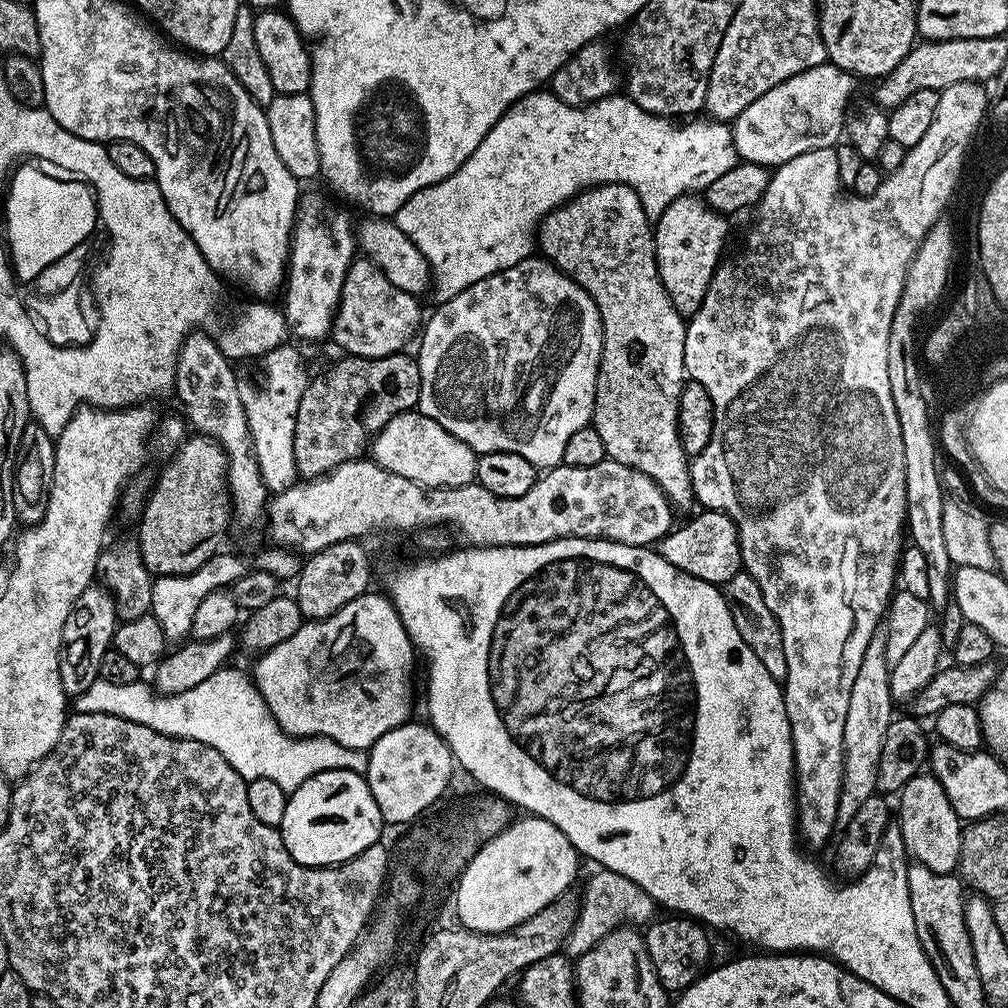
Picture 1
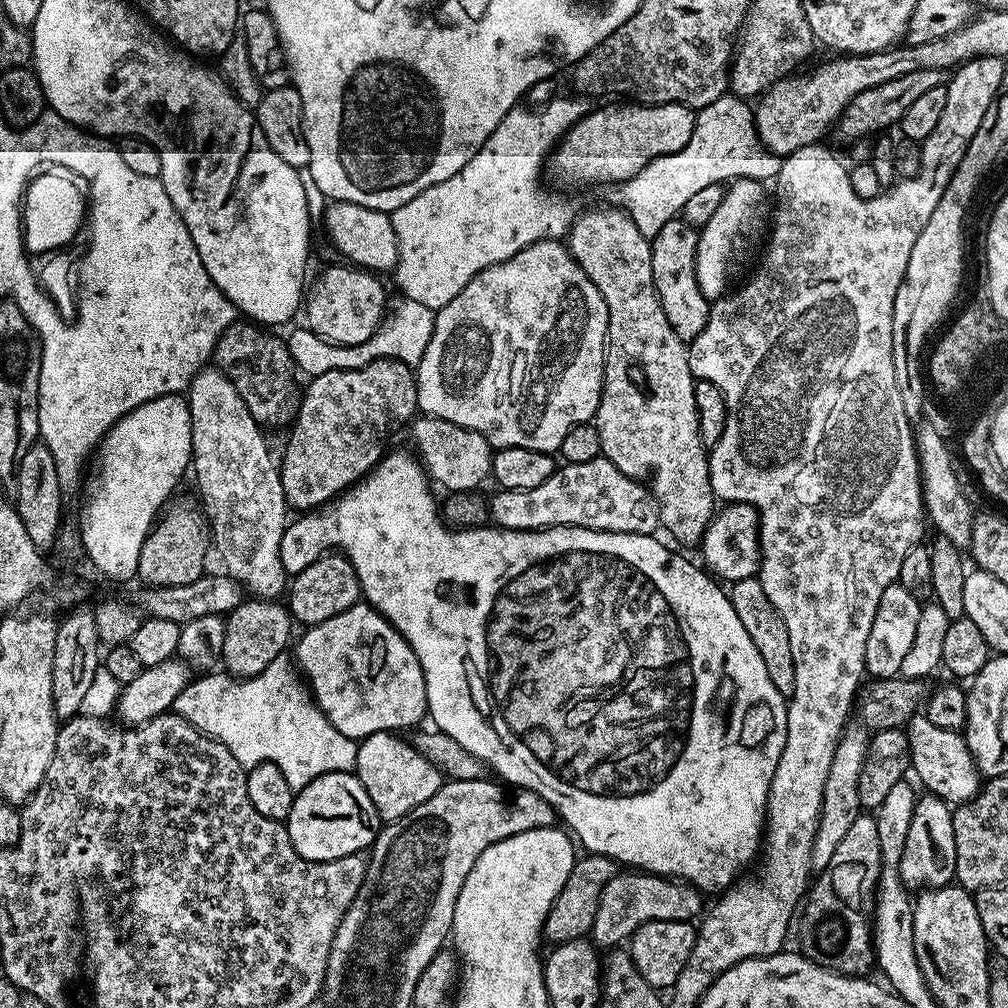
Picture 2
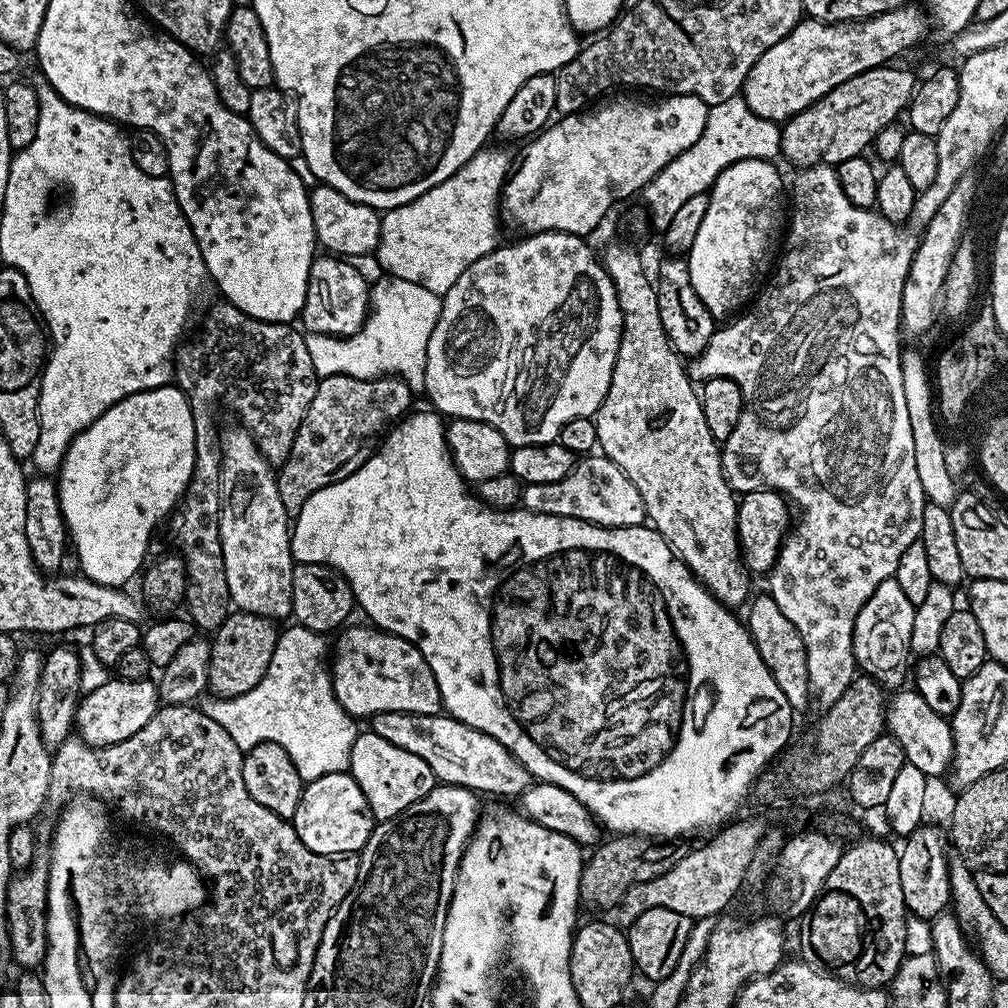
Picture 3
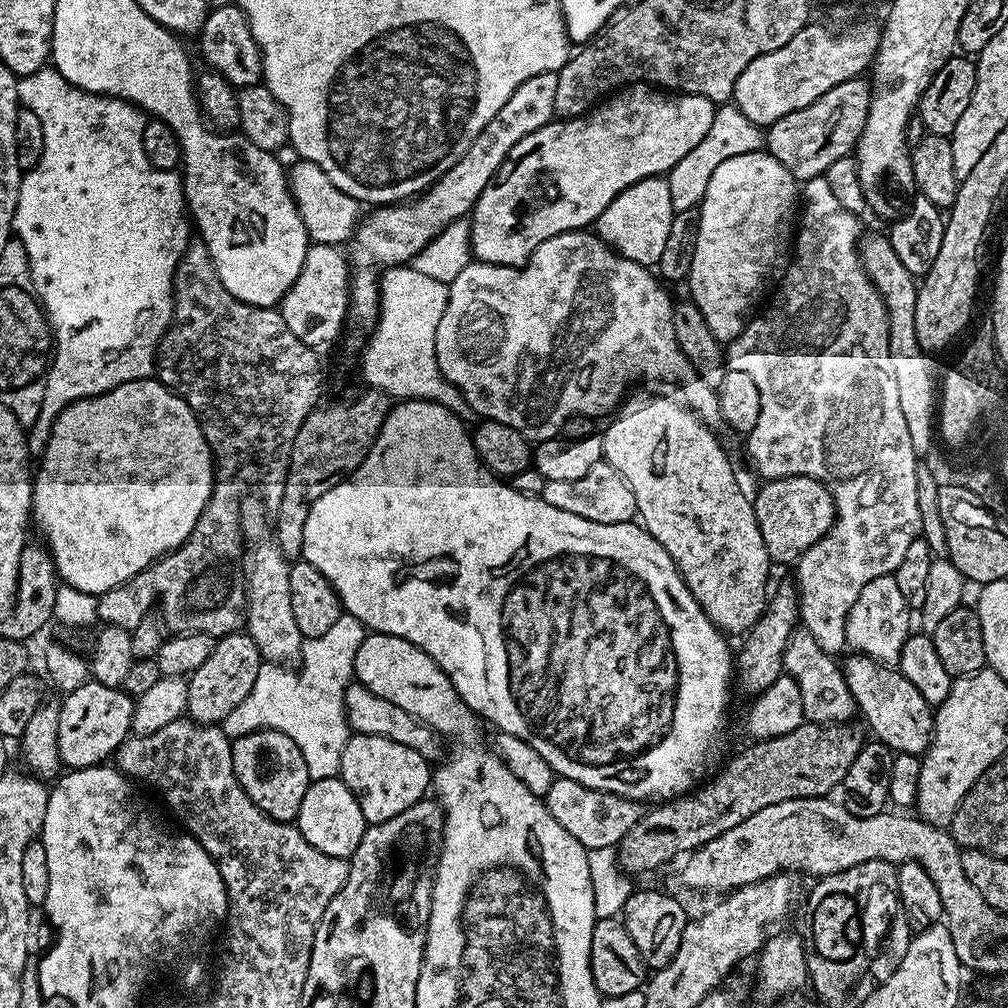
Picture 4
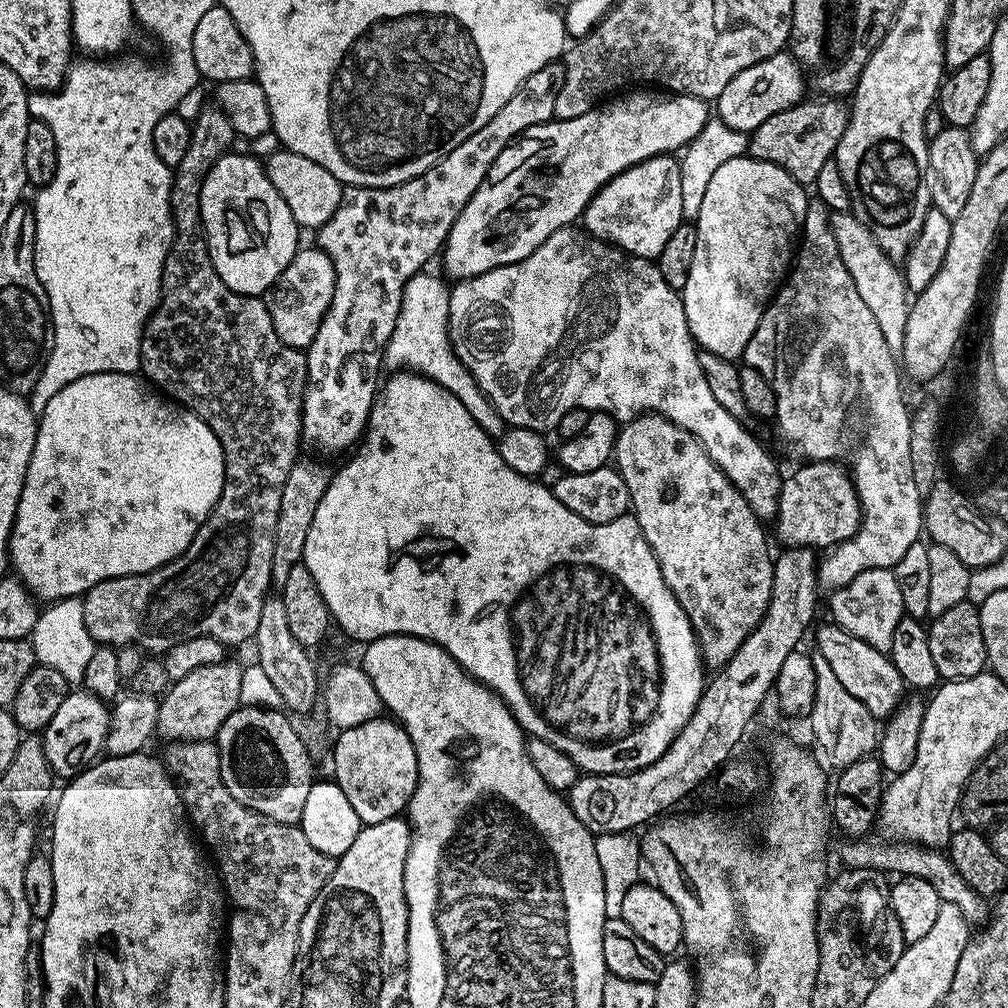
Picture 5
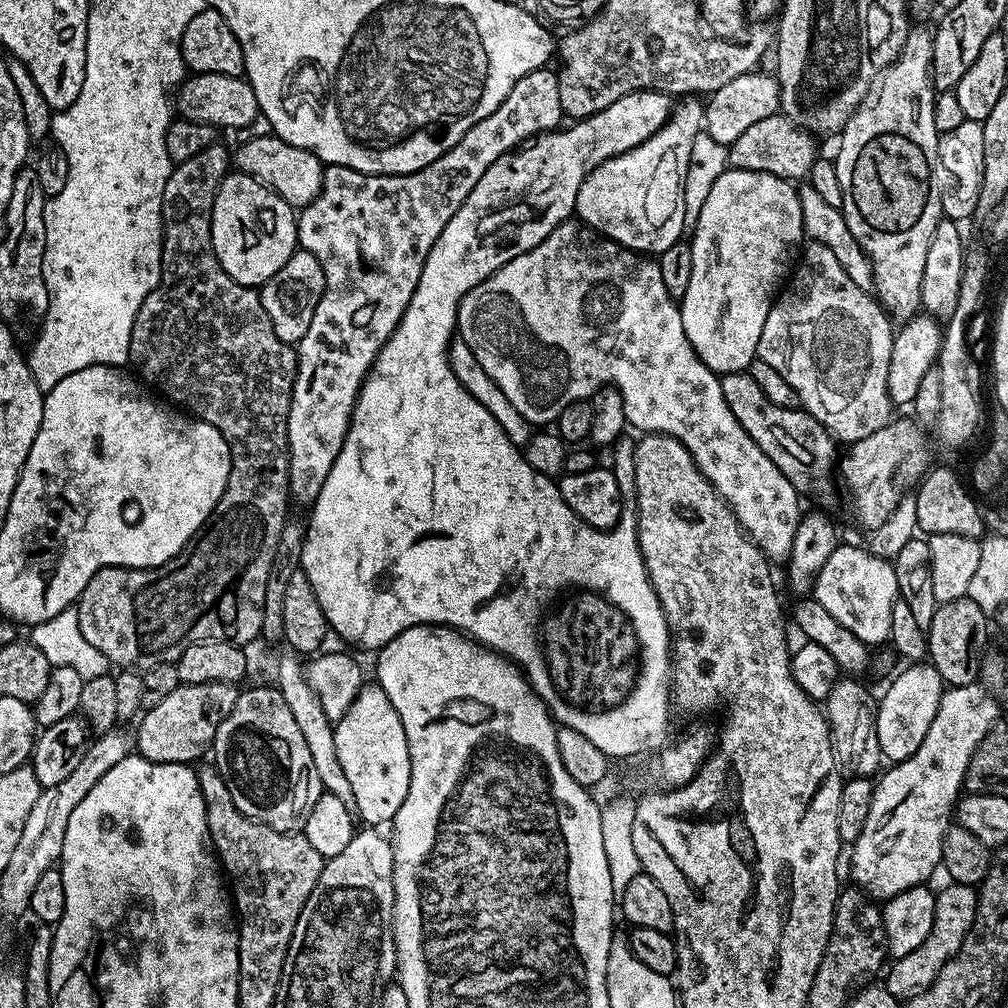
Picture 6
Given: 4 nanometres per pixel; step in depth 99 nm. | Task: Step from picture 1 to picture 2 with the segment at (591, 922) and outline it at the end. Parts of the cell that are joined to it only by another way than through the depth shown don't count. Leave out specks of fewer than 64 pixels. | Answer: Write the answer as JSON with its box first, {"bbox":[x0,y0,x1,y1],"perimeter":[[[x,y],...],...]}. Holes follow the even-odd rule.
{"bbox":[590,870,705,950],"perimeter":[[[624,870],[610,880],[600,899],[598,914],[592,923],[590,939],[604,950],[612,950],[627,941],[646,922],[655,920],[695,921],[705,907],[700,889],[683,880],[667,876],[653,876],[650,872]]]}

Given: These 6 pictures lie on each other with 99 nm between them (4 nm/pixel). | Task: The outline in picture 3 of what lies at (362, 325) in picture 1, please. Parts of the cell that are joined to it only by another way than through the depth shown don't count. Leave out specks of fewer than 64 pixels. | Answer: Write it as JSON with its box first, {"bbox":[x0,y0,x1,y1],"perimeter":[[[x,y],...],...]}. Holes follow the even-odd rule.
{"bbox":[302,254,370,338],"perimeter":[[[320,254],[313,259],[302,313],[302,321],[309,328],[309,333],[343,338],[353,336],[364,324],[370,307],[370,284],[352,264],[355,263],[331,254]]]}

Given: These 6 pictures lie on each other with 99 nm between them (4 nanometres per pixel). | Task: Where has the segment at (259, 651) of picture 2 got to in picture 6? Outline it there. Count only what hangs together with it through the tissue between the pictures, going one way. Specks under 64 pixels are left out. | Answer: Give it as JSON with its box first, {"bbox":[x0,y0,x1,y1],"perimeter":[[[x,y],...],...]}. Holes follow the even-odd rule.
{"bbox":[134,682,237,765],"perimeter":[[[226,682],[177,683],[157,699],[160,701],[152,709],[149,707],[139,717],[136,736],[134,732],[135,751],[154,762],[191,765],[196,762],[192,760],[211,749],[218,726],[228,717],[230,710],[234,710],[237,691],[237,685]]]}

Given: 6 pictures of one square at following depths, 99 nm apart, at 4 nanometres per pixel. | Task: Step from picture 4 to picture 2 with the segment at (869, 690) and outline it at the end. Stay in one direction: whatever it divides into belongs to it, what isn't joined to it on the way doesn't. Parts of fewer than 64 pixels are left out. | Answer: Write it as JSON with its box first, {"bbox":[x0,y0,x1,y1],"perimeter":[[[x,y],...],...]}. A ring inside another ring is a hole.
{"bbox":[906,714,982,806],"perimeter":[[[917,714],[906,725],[912,762],[911,771],[925,784],[927,791],[949,806],[965,804],[980,793],[982,777],[970,754],[970,746],[960,732],[934,726],[926,714]]]}

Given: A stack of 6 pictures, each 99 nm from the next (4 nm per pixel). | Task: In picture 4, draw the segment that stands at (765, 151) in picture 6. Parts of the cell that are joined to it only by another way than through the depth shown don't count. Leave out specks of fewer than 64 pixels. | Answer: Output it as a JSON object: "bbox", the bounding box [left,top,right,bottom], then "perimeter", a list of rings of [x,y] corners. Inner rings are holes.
{"bbox":[766,78,872,182],"perimeter":[[[864,78],[847,80],[826,90],[826,94],[822,94],[822,98],[810,106],[794,110],[778,118],[778,122],[767,125],[766,151],[778,158],[778,162],[790,170],[797,182],[823,176],[833,162],[838,162],[838,158],[853,155],[858,138],[866,126],[872,94],[869,81]]]}

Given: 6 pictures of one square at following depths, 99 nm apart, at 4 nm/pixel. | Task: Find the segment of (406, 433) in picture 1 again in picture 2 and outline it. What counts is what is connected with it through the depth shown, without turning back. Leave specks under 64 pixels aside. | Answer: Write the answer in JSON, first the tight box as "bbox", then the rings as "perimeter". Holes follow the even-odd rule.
{"bbox":[410,415,494,493],"perimeter":[[[421,415],[411,421],[410,427],[413,444],[411,447],[420,463],[424,465],[424,471],[449,493],[479,489],[479,484],[491,477],[494,449],[486,442],[486,438],[482,438],[482,434],[466,430],[454,422],[446,422],[437,416]]]}

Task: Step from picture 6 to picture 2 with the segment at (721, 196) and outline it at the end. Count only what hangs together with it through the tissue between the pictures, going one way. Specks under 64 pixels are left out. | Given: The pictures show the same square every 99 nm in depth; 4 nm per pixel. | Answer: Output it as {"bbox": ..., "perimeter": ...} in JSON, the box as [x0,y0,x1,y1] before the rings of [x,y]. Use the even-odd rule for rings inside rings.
{"bbox":[696,178,770,300],"perimeter":[[[741,178],[727,185],[722,203],[710,222],[706,222],[698,232],[700,241],[696,251],[696,277],[698,286],[707,300],[719,300],[729,291],[732,279],[740,268],[740,263],[748,256],[748,244],[756,244],[765,239],[770,228],[770,192],[758,180]]]}

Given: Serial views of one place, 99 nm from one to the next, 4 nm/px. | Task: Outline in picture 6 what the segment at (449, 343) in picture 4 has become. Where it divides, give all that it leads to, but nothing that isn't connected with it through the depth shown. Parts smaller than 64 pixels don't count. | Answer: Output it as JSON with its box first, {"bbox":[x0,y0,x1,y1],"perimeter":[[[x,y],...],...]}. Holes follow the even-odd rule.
{"bbox":[456,219,802,561],"perimeter":[[[579,219],[563,220],[547,238],[538,242],[538,246],[534,246],[528,252],[518,254],[518,258],[506,262],[506,266],[502,266],[493,276],[486,278],[478,286],[474,286],[474,290],[466,293],[460,299],[460,309],[456,311],[456,327],[459,339],[464,340],[466,346],[470,346],[470,350],[474,350],[474,358],[478,358],[478,366],[482,366],[482,370],[486,370],[486,374],[494,380],[498,390],[506,394],[510,406],[514,406],[514,410],[518,410],[518,414],[522,414],[522,418],[526,418],[526,422],[533,426],[551,425],[558,418],[558,414],[562,414],[562,410],[570,406],[570,402],[588,400],[602,386],[611,385],[619,390],[622,394],[622,406],[626,406],[628,424],[636,427],[637,433],[657,432],[682,442],[682,446],[690,450],[698,470],[702,470],[702,474],[711,482],[714,490],[727,502],[728,509],[732,511],[741,528],[752,537],[753,542],[762,549],[769,561],[787,561],[802,515],[801,493],[797,492],[796,487],[788,481],[786,474],[782,474],[782,470],[778,470],[778,466],[774,466],[774,462],[770,462],[770,458],[766,458],[766,454],[758,450],[758,442],[754,442],[754,438],[750,438],[750,434],[746,434],[746,430],[738,426],[738,418],[730,414],[730,406],[726,406],[726,398],[722,398],[720,376],[710,371],[690,346],[686,338],[686,330],[682,326],[677,301],[673,300],[672,295],[666,290],[666,285],[662,282],[662,270],[651,255],[633,252],[631,248],[623,248],[621,244],[615,244],[608,237],[599,235]]]}

